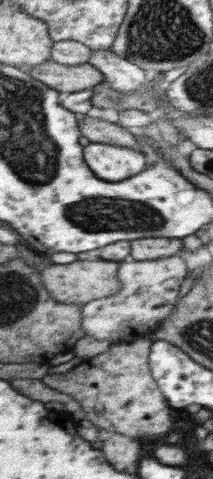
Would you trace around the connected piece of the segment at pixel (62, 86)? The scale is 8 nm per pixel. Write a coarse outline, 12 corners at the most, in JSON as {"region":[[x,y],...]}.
{"region":[[53,59],[29,72],[61,96],[97,86],[103,75],[91,64]]}

